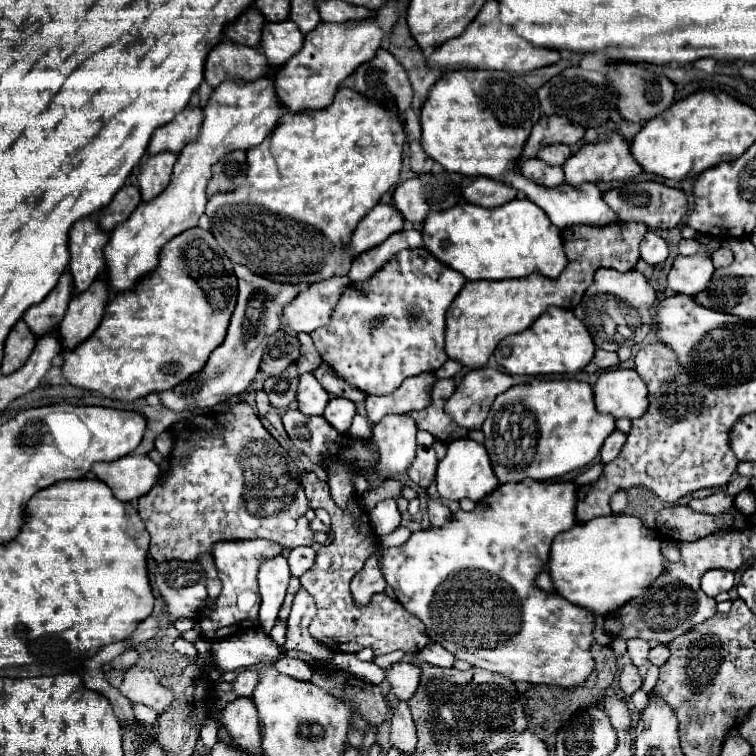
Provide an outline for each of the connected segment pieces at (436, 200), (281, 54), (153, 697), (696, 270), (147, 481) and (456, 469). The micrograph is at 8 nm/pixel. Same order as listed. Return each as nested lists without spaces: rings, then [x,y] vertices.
[[[434,169],[396,187],[390,205],[406,223],[424,223],[430,211],[450,209],[460,201],[460,185],[444,169]]]
[[[286,19],[282,23],[266,23],[262,29],[260,49],[270,65],[284,65],[302,45],[304,35],[300,35],[294,21]]]
[[[140,667],[126,671],[120,693],[136,705],[140,703],[154,709],[158,715],[164,713],[164,709],[168,709],[168,705],[172,703],[172,691],[162,687],[154,673]]]
[[[696,253],[692,257],[678,255],[668,273],[668,287],[674,293],[696,295],[704,291],[714,273],[714,265],[708,253]]]
[[[126,455],[114,463],[100,463],[92,467],[92,473],[122,501],[144,497],[158,481],[158,465],[148,455]]]
[[[458,439],[452,445],[448,445],[448,453],[438,463],[438,471],[436,471],[436,489],[442,499],[460,501],[464,497],[468,497],[472,501],[480,501],[488,493],[492,493],[496,487],[498,487],[496,475],[492,473],[488,453],[480,443],[476,443],[472,439]]]

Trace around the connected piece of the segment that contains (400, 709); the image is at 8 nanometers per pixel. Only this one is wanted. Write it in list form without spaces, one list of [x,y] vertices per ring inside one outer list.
[[[398,703],[392,715],[392,731],[390,731],[390,745],[398,747],[402,753],[412,753],[416,749],[416,729],[412,721],[412,713],[408,703]]]

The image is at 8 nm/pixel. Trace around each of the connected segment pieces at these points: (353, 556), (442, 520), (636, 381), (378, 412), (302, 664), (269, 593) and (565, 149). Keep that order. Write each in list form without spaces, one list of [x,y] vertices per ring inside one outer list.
[[[304,473],[302,485],[310,499],[310,507],[322,507],[328,511],[328,515],[332,519],[332,533],[334,533],[332,543],[322,547],[316,553],[314,567],[300,577],[302,587],[314,597],[316,607],[318,607],[314,621],[310,623],[310,635],[334,653],[338,653],[338,651],[356,653],[364,647],[370,647],[376,655],[392,653],[396,649],[402,649],[406,655],[420,653],[432,641],[430,641],[422,621],[418,617],[410,615],[394,597],[376,593],[368,607],[358,609],[352,605],[348,585],[350,585],[352,575],[356,571],[360,571],[364,561],[374,553],[372,543],[364,541],[364,537],[360,537],[360,533],[356,533],[356,529],[352,529],[352,517],[348,517],[348,513],[344,513],[340,507],[334,505],[326,481],[320,481],[316,477],[316,473]]]
[[[436,499],[428,501],[428,515],[430,515],[430,523],[434,527],[442,527],[442,525],[446,525],[452,519],[450,509],[446,505],[442,505],[440,501],[436,501]]]
[[[634,369],[604,371],[594,385],[596,411],[614,419],[636,419],[646,411],[648,389]]]
[[[422,373],[418,377],[408,377],[404,385],[388,395],[368,395],[364,405],[370,423],[376,425],[386,415],[424,409],[424,405],[428,405],[428,389],[432,385],[434,377],[430,373]]]
[[[290,655],[280,657],[280,659],[274,663],[274,667],[276,667],[280,673],[284,673],[284,675],[288,675],[288,677],[294,677],[294,679],[300,679],[300,681],[310,681],[310,677],[312,677],[310,665],[308,665],[306,661],[302,661],[302,659],[296,659],[296,657],[290,657]]]
[[[276,555],[260,565],[258,571],[258,585],[262,595],[260,627],[264,629],[264,633],[270,633],[272,627],[276,625],[278,609],[288,589],[288,579],[290,579],[290,571],[284,555]]]
[[[550,145],[540,149],[538,159],[546,161],[548,165],[564,165],[564,161],[570,157],[570,147],[568,145]]]

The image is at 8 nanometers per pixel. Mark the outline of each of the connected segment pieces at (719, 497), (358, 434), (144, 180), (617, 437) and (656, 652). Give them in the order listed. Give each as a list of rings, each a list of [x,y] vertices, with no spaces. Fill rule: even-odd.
[[[716,493],[716,495],[710,495],[706,499],[692,499],[690,507],[694,511],[700,511],[700,513],[720,515],[720,513],[726,513],[728,509],[734,507],[734,497],[726,495],[726,493]]]
[[[360,413],[354,415],[354,421],[352,421],[352,427],[348,431],[348,435],[352,439],[362,439],[362,441],[367,441],[371,437],[372,428],[370,427],[369,420]]]
[[[158,153],[144,161],[138,173],[138,187],[140,187],[142,201],[154,199],[160,191],[168,187],[174,163],[176,163],[174,153]]]
[[[614,431],[614,433],[604,441],[604,445],[602,445],[602,449],[600,449],[600,463],[606,465],[606,463],[610,463],[612,459],[616,459],[616,455],[620,453],[624,441],[626,441],[626,435],[620,433],[620,431]]]
[[[656,645],[650,649],[650,655],[648,655],[648,661],[654,663],[654,665],[662,665],[666,659],[668,659],[670,651],[666,645]]]

